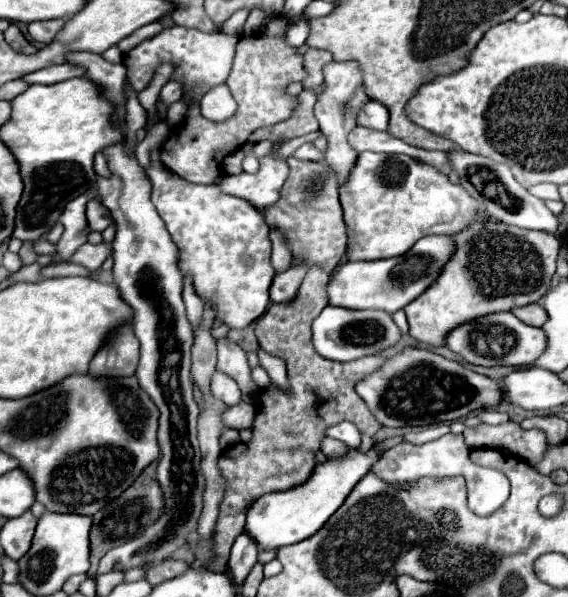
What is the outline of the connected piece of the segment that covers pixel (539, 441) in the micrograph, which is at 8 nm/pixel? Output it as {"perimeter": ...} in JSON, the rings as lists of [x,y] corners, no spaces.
{"perimeter":[[[507,422],[501,426],[481,424],[477,428],[467,428],[463,436],[471,448],[481,446],[509,448],[513,454],[517,454],[531,466],[539,464],[541,458],[545,456],[545,450],[549,448],[543,430],[523,430],[517,422]]]}

